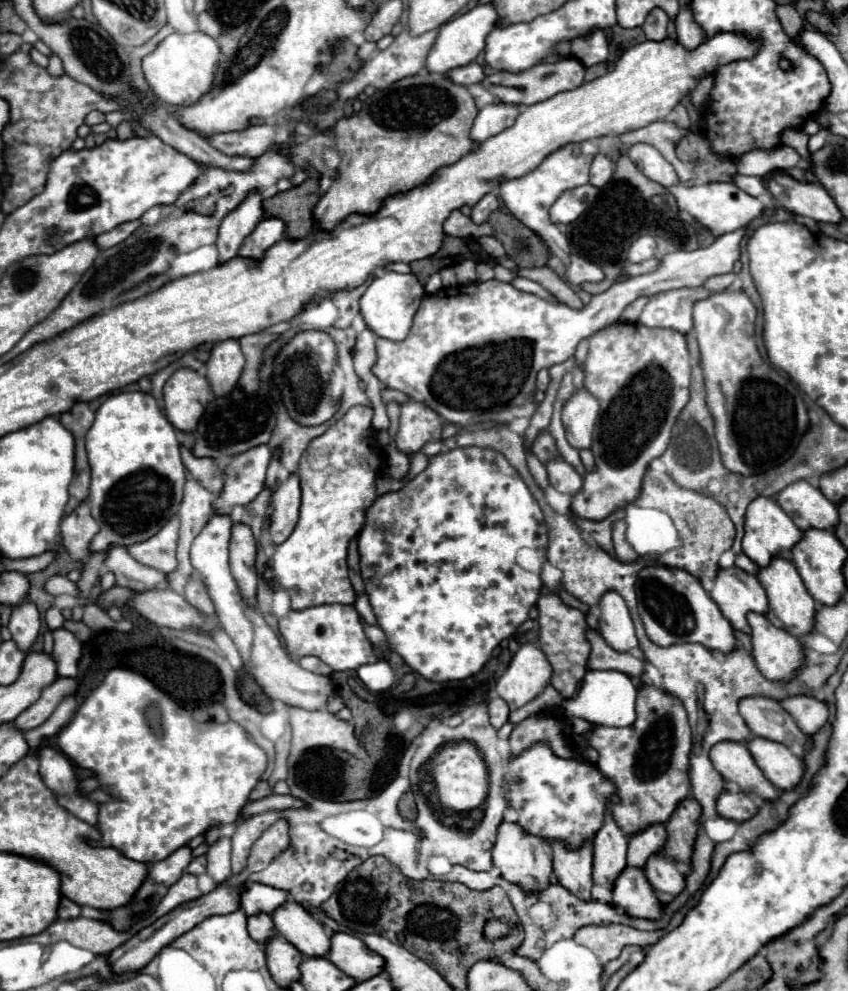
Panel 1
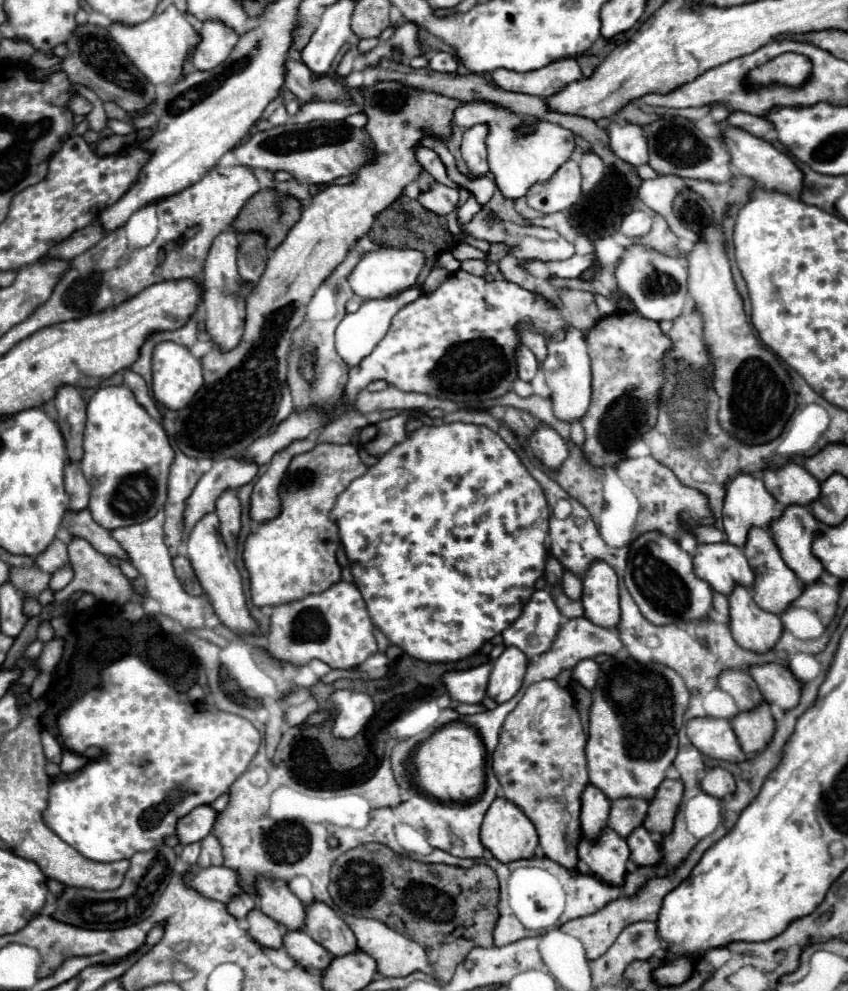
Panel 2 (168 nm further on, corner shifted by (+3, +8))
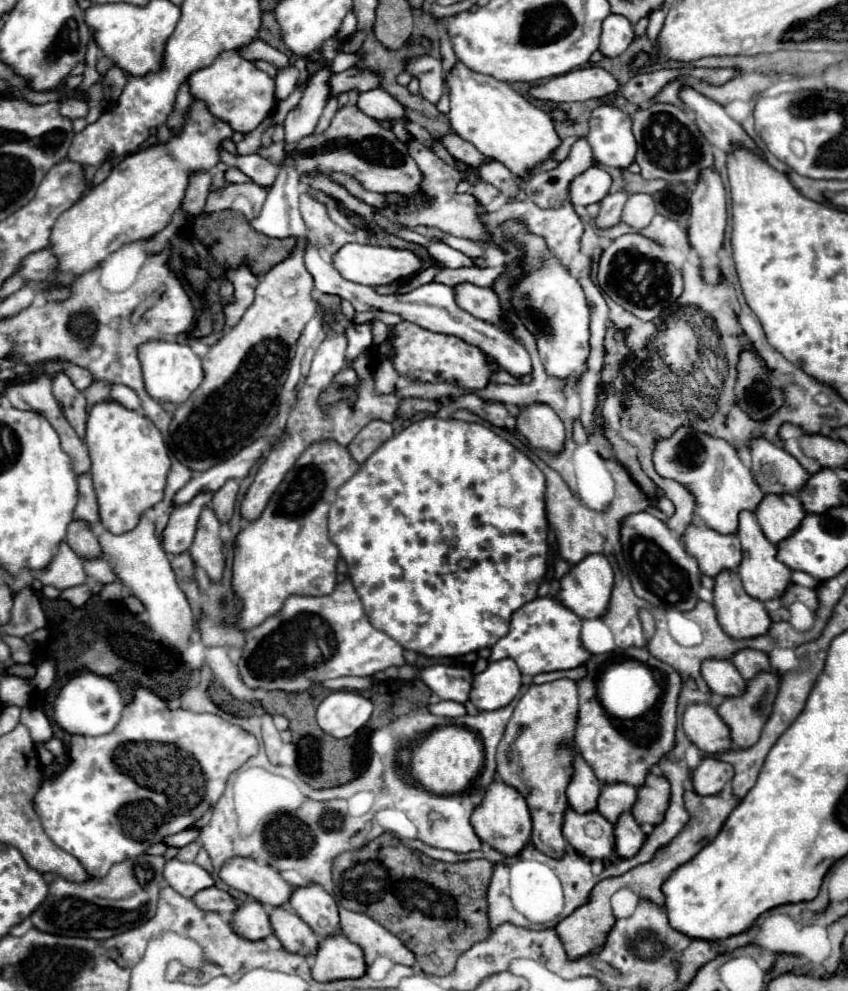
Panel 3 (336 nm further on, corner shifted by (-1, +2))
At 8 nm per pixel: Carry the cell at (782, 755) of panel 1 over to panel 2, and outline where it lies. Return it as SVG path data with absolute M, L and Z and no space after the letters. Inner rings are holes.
M766 701L750 711L740 711L736 717L732 717L730 723L746 755L762 751L774 733L774 717Z

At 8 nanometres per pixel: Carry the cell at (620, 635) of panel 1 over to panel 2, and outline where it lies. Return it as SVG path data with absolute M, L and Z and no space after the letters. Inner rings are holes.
M604 561L590 563L582 579L584 617L602 627L616 627L620 621L618 577Z

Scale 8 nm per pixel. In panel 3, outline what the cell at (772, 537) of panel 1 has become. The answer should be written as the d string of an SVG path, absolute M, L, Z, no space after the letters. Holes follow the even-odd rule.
M680 427L670 439L656 445L654 467L660 475L690 487L698 501L696 515L710 529L722 535L736 535L740 511L756 511L764 499L760 487L752 479L750 469L742 465L738 453L726 441L696 433L688 427Z

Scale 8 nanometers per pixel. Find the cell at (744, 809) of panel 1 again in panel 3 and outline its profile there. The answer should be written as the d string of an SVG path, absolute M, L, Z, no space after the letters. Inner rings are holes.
M706 757L692 773L692 785L694 785L694 791L702 797L718 795L722 787L728 781L732 781L732 777L734 777L734 769L730 767L730 763L724 763L714 757Z

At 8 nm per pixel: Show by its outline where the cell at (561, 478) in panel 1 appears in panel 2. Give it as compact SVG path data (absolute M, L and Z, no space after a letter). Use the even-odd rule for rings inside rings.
M538 425L538 429L534 429L534 433L528 437L528 445L532 447L534 455L552 471L556 471L568 457L566 441L548 425Z

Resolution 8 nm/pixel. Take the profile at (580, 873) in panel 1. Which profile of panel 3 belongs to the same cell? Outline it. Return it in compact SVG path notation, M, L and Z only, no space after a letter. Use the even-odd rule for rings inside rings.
M570 679L530 685L518 701L512 719L506 725L504 739L496 753L496 773L506 785L524 795L532 815L532 843L552 859L562 859L566 839L562 835L564 815L568 809L566 787L574 775L574 733L578 721L578 689Z

